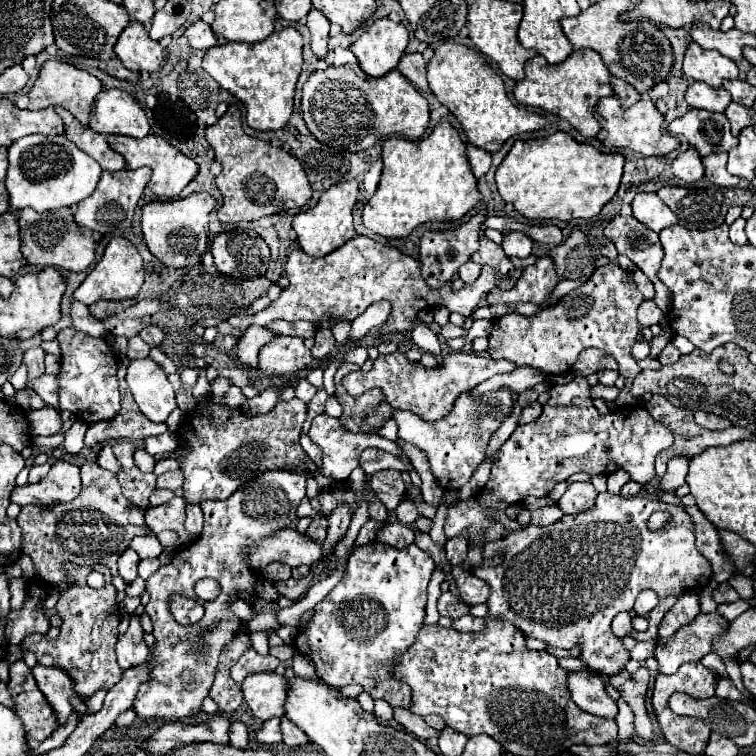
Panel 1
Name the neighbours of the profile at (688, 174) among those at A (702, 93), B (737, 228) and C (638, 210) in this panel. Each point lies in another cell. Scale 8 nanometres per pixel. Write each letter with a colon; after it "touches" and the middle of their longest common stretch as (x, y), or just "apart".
A: apart
B: apart
C: apart

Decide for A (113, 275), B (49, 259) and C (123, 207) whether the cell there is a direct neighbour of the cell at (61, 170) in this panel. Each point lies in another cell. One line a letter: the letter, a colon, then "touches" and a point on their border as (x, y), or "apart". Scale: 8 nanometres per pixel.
A: apart
B: touches (45, 210)
C: touches (91, 192)

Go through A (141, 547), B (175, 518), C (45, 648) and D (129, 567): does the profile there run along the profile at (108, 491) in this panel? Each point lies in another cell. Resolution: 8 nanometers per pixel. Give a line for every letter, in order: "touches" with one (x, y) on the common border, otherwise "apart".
A: touches (137, 535)
B: touches (144, 522)
C: touches (81, 565)
D: touches (117, 560)

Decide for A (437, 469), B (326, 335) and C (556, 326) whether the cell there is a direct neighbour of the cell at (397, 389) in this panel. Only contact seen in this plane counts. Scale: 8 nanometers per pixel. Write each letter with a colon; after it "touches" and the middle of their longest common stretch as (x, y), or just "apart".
A: touches (434, 419)
B: apart
C: touches (501, 358)

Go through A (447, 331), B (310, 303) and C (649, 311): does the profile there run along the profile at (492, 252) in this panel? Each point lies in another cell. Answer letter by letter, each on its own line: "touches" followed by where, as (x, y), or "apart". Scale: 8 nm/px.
A: apart
B: touches (497, 269)
C: apart

